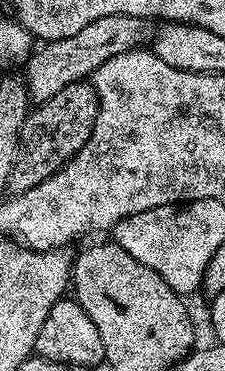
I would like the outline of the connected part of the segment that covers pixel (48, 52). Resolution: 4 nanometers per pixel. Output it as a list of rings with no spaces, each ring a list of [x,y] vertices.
[[[108,16],[91,22],[91,26],[83,26],[83,30],[79,30],[79,34],[71,34],[71,38],[59,38],[42,43],[41,49],[38,47],[24,61],[26,64],[23,79],[26,88],[29,89],[30,101],[34,105],[47,102],[55,94],[59,94],[63,86],[92,77],[93,71],[103,66],[107,58],[115,58],[119,54],[134,51],[138,46],[144,45],[141,43],[144,40],[146,43],[151,36],[151,28],[145,24],[148,23],[140,16]]]

